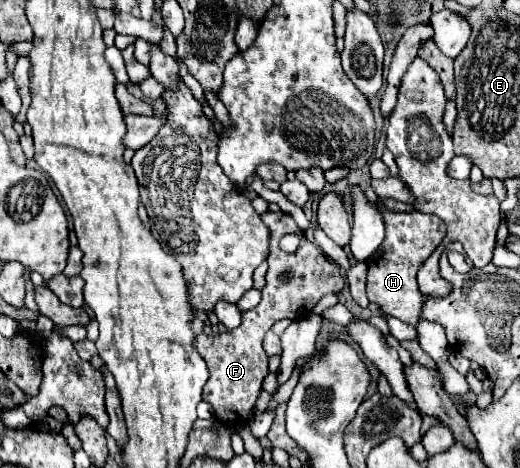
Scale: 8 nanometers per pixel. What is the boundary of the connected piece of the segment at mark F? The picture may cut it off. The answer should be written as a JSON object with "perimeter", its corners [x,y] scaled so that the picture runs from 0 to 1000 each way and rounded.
{"perimeter":[[[513,453],[502,462],[521,496],[521,521],[517,521],[517,547],[513,547],[513,607],[506,615],[506,637],[494,658],[467,667],[463,697],[429,714],[406,714],[390,718],[383,714],[375,722],[375,744],[387,756],[387,765],[398,774],[398,786],[406,795],[406,808],[398,812],[390,829],[390,855],[410,868],[413,889],[429,893],[433,902],[448,910],[475,906],[487,889],[494,846],[502,838],[506,808],[517,803],[517,778],[513,756],[502,739],[510,709],[540,679],[571,684],[583,671],[594,671],[606,650],[633,624],[648,628],[663,598],[652,585],[648,568],[637,564],[621,538],[594,513],[579,513],[579,526],[563,543],[548,543],[537,534],[537,509],[544,500],[575,496],[575,483],[556,457],[544,453]]]}

